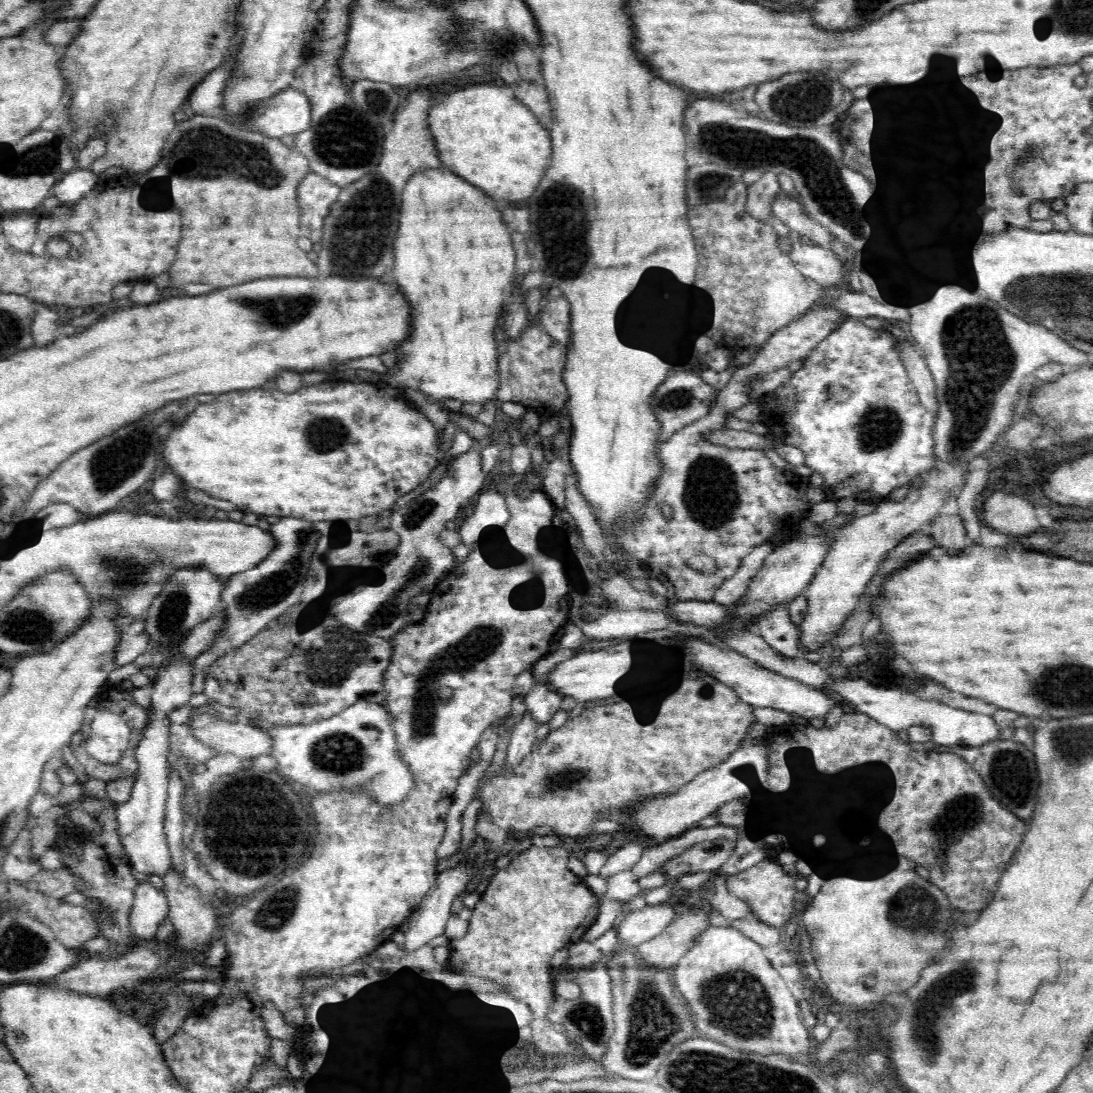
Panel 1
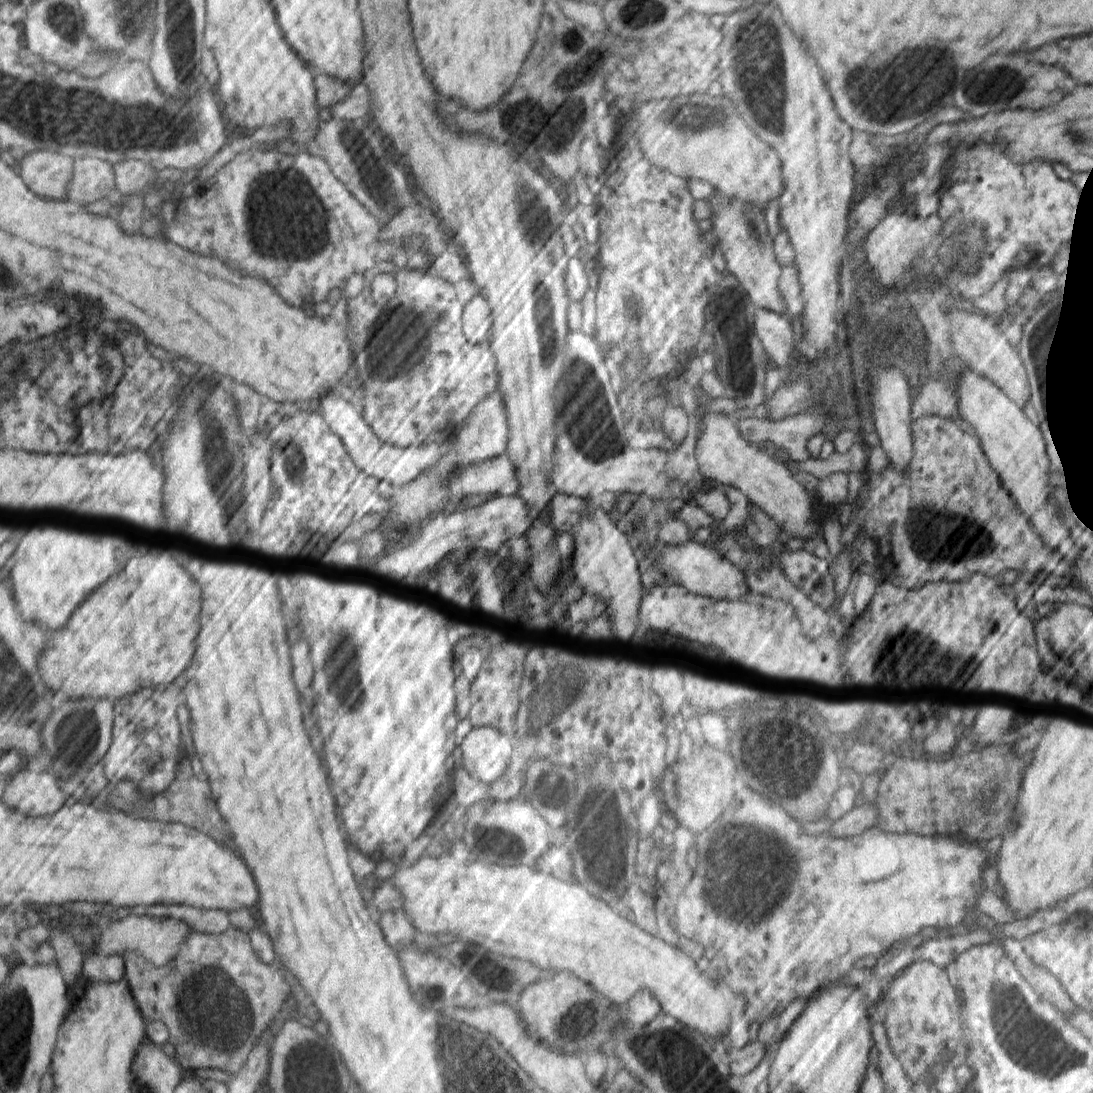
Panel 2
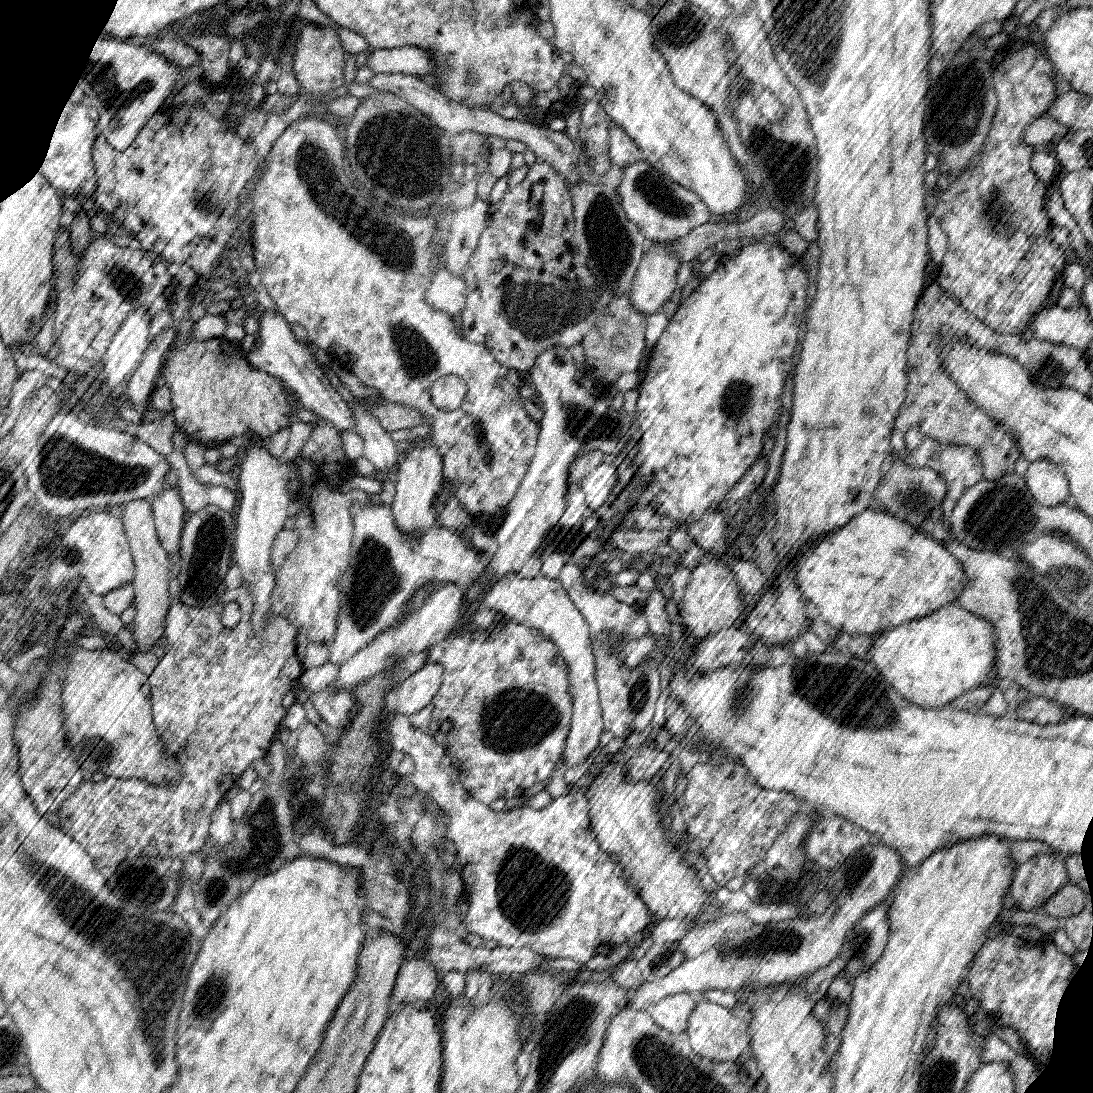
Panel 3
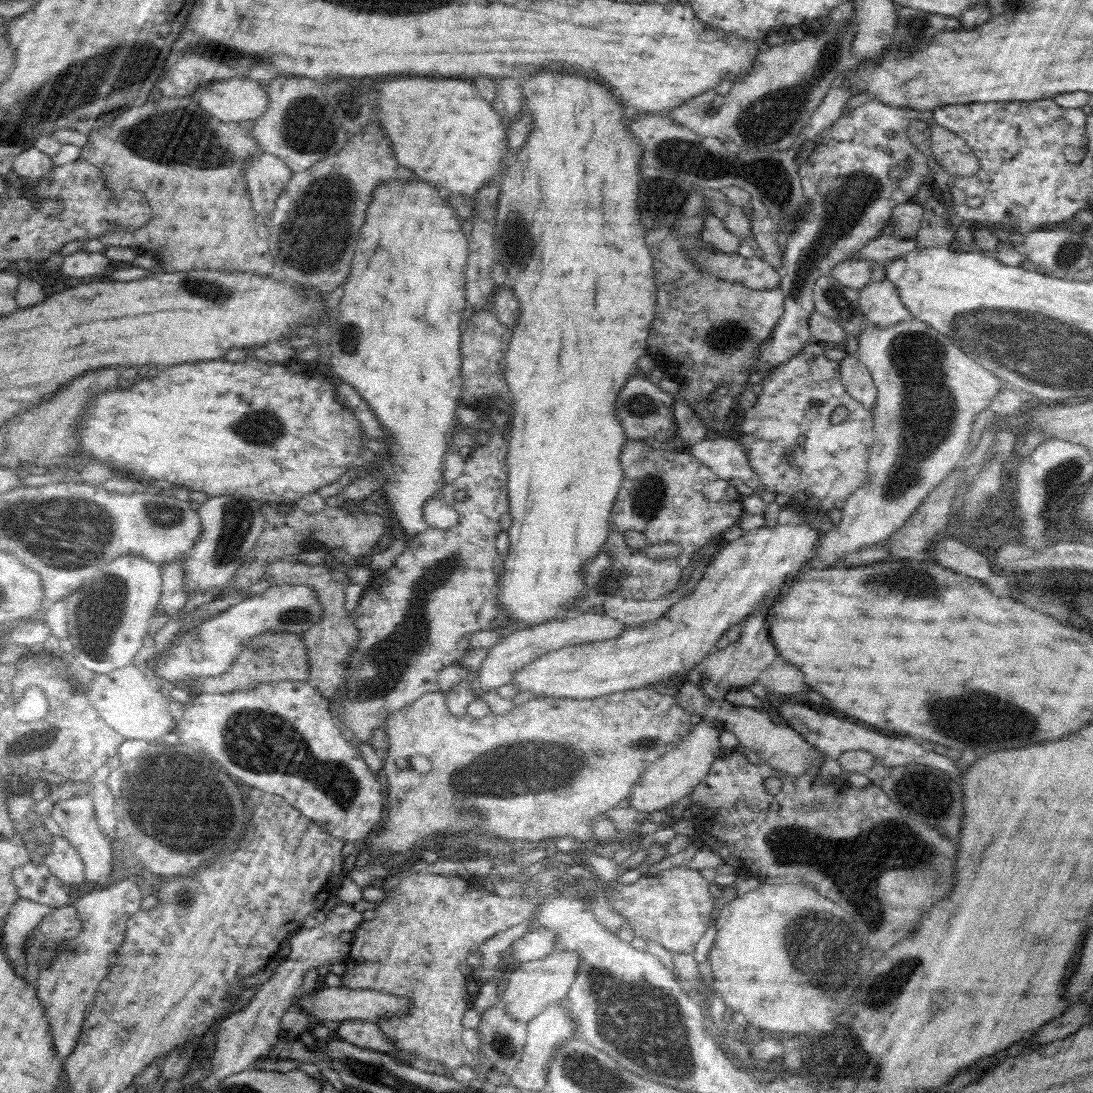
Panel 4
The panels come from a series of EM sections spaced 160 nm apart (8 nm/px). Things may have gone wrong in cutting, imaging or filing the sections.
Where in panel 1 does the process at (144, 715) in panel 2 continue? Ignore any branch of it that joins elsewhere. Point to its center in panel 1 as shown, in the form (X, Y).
(318, 194)

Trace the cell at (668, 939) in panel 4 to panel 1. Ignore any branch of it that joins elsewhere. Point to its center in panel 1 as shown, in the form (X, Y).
(770, 892)

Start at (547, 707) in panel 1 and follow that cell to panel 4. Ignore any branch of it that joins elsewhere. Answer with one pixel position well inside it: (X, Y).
(523, 646)

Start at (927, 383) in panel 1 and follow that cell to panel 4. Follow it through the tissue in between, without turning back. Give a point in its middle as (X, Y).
(858, 382)

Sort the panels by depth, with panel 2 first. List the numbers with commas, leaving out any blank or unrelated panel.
2, 3, 1, 4

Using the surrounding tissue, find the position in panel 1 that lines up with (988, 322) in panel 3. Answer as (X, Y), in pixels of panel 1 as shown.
(172, 223)

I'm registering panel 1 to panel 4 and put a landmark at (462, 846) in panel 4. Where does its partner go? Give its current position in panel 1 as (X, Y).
(547, 847)

